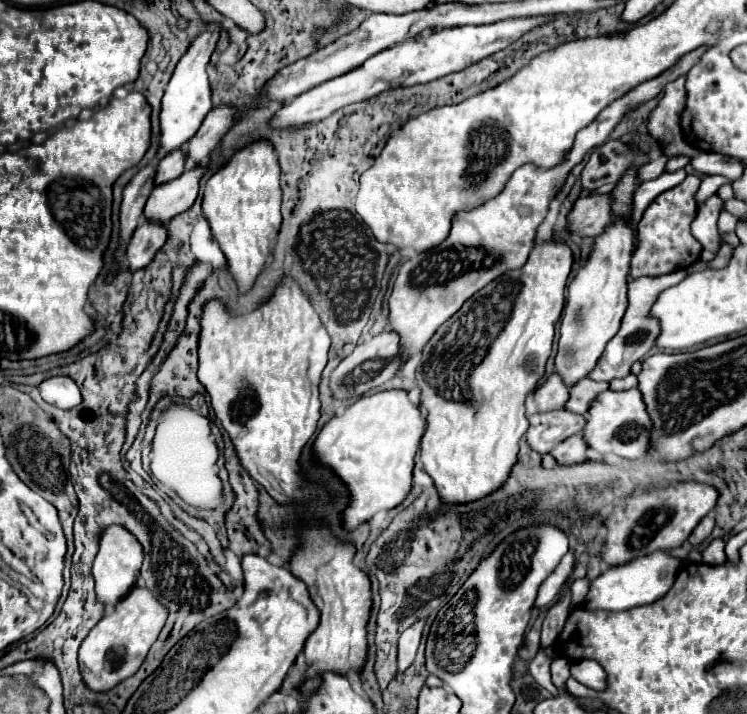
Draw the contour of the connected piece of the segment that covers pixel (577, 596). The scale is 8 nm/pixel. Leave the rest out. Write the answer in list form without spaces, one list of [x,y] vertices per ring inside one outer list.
[[[577,578],[575,582],[573,582],[573,586],[571,586],[571,594],[573,594],[573,606],[577,606],[577,604],[583,604],[583,600],[585,600],[585,596],[587,596],[587,592],[589,592],[589,578]]]

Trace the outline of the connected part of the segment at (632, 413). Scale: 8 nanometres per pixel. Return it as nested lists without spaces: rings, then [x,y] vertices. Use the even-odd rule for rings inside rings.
[[[637,388],[625,392],[605,390],[597,396],[587,410],[587,424],[583,428],[583,440],[589,450],[599,454],[617,454],[621,458],[645,458],[649,450],[649,414],[645,410],[641,392]]]

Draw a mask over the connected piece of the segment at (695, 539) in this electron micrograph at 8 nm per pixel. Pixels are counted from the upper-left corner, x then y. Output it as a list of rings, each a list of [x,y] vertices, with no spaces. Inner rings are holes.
[[[713,514],[711,516],[705,516],[699,524],[697,524],[697,528],[691,532],[691,536],[689,536],[689,542],[697,548],[709,534],[711,534],[711,530],[713,530],[713,526],[715,526],[715,518],[713,518]]]

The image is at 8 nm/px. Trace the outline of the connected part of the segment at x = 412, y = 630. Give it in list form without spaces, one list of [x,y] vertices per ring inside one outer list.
[[[421,620],[421,622],[415,622],[413,626],[409,626],[403,634],[401,634],[401,638],[399,638],[399,642],[397,642],[397,672],[401,674],[401,672],[405,672],[409,666],[411,666],[411,662],[413,662],[413,658],[415,658],[415,654],[417,654],[417,646],[419,646],[419,638],[421,638],[421,632],[423,632],[423,624],[425,624],[425,620]]]

